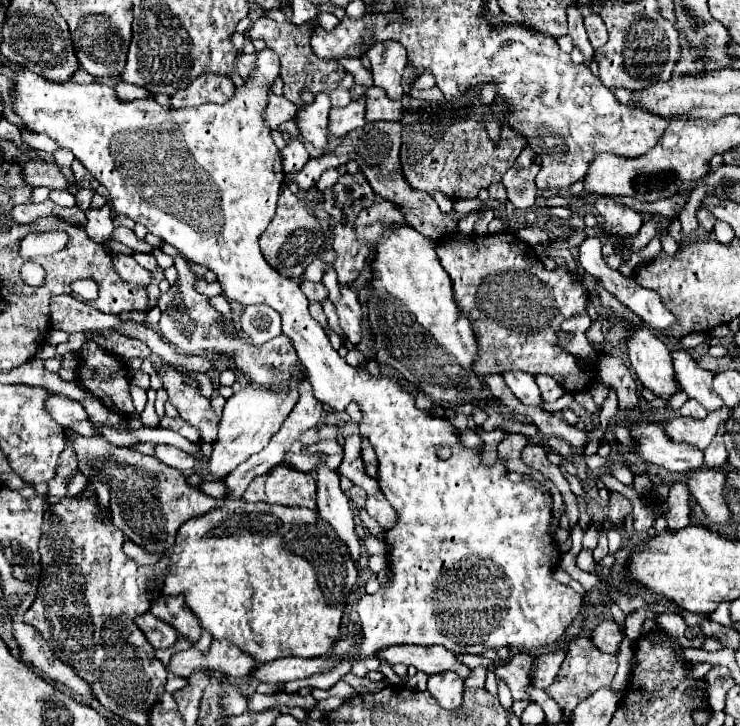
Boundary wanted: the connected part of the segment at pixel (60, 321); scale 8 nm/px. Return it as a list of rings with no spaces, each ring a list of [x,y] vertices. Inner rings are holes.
[[[54,295],[50,301],[52,325],[56,329],[76,333],[76,331],[108,331],[120,325],[120,319],[92,309],[74,295]]]

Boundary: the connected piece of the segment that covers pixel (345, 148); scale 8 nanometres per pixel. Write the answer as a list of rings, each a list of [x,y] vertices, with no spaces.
[[[374,121],[374,123],[366,123],[364,127],[360,129],[354,129],[350,131],[344,141],[334,149],[334,153],[324,153],[322,157],[316,157],[316,159],[310,159],[308,165],[302,167],[302,171],[298,173],[286,173],[286,183],[296,183],[300,189],[308,189],[312,187],[318,177],[330,169],[330,167],[338,167],[338,165],[344,165],[346,161],[350,159],[356,159],[356,163],[360,165],[360,171],[366,175],[368,183],[372,185],[372,189],[382,195],[384,199],[388,201],[394,201],[402,213],[406,215],[406,221],[408,225],[412,225],[416,231],[420,231],[422,235],[430,237],[430,239],[440,239],[442,237],[442,229],[450,229],[454,231],[456,229],[456,223],[452,219],[452,215],[444,215],[436,201],[432,199],[432,195],[428,193],[418,193],[414,189],[410,189],[410,185],[406,185],[406,179],[402,177],[402,169],[400,169],[400,161],[398,161],[398,151],[400,151],[400,133],[402,133],[402,127],[398,121]]]

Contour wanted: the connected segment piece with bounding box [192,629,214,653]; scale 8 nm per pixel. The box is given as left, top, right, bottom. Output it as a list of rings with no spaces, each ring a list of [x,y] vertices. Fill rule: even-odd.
[[[202,629],[202,633],[200,633],[198,641],[194,641],[194,643],[192,643],[192,647],[194,647],[194,649],[200,649],[202,653],[206,653],[206,651],[210,651],[212,641],[214,641],[214,637],[212,637],[206,629]]]

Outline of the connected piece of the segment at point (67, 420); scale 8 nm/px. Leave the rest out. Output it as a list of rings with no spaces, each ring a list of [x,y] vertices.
[[[52,395],[50,401],[46,401],[46,405],[50,405],[50,413],[54,413],[54,419],[66,429],[70,429],[76,421],[88,419],[86,409],[78,401],[72,401],[62,395]]]

